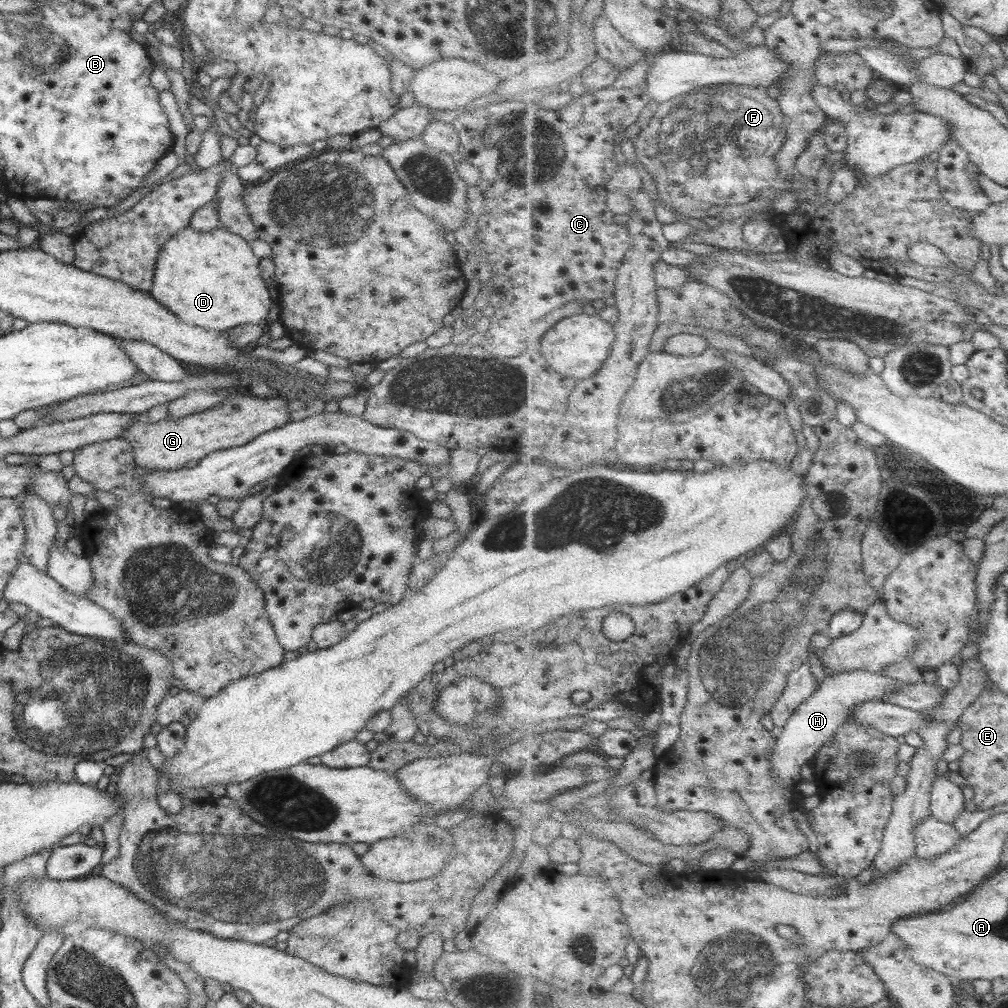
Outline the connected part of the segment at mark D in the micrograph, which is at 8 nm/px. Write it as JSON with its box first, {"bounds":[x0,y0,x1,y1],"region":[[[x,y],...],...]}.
{"bounds":[148,227,274,332],"region":[[[191,227],[183,228],[178,230],[175,234],[171,235],[171,238],[163,244],[160,248],[159,254],[157,255],[156,265],[154,268],[154,275],[152,278],[151,288],[148,293],[155,299],[157,304],[161,304],[163,308],[166,308],[171,314],[175,315],[181,322],[185,324],[193,324],[207,330],[215,332],[226,332],[234,326],[239,326],[241,324],[256,324],[262,328],[266,328],[269,324],[269,319],[267,318],[267,312],[269,312],[269,306],[271,302],[274,302],[269,298],[269,291],[267,291],[266,283],[261,278],[261,271],[259,268],[259,259],[251,253],[250,244],[248,244],[242,238],[239,238],[235,234],[227,232],[223,227],[218,227],[211,232],[197,232]]]}

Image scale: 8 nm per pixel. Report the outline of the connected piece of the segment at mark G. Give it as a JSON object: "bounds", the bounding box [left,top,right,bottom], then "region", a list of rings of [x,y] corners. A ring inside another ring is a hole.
{"bounds":[121,395,290,472],"region":[[[239,395],[231,397],[231,400],[223,400],[204,412],[175,421],[167,416],[164,420],[149,424],[146,414],[141,414],[134,416],[135,422],[121,433],[121,438],[130,444],[137,467],[151,472],[180,470],[188,461],[200,460],[217,450],[243,446],[259,434],[285,426],[290,422],[287,404],[283,398],[269,396],[261,400]]]}

